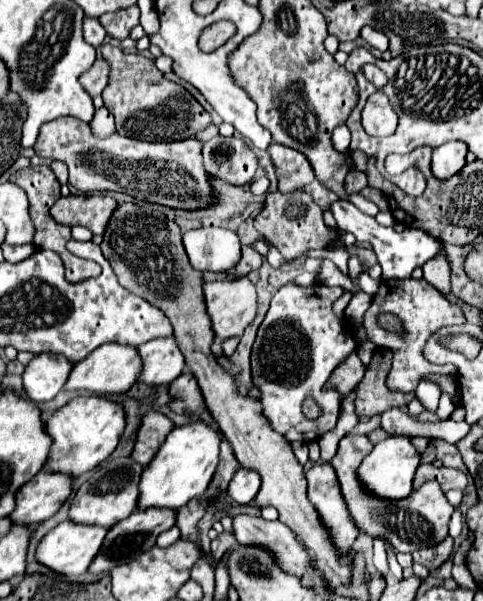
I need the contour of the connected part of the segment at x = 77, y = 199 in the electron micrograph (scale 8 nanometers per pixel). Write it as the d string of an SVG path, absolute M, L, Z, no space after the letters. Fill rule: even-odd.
M69 195L61 197L51 207L51 213L59 223L83 225L101 235L115 205L117 201L109 195Z

